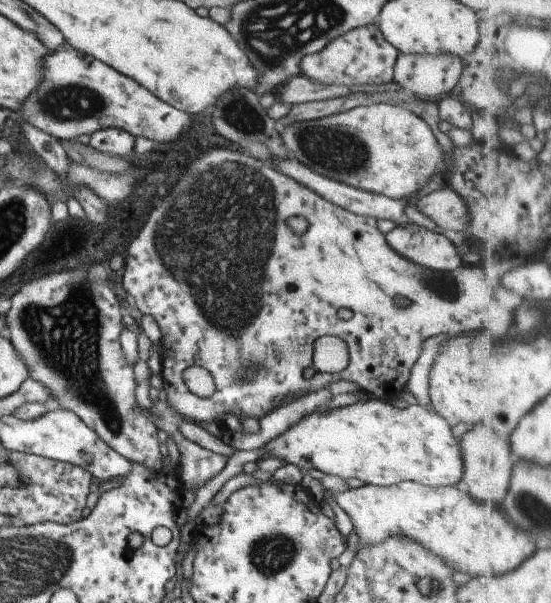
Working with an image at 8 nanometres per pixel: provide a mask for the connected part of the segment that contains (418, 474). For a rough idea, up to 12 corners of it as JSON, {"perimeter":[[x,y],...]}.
{"perimeter":[[378,398],[300,417],[234,450],[185,508],[262,451],[304,472],[384,487],[454,486],[458,438],[425,405]]}

